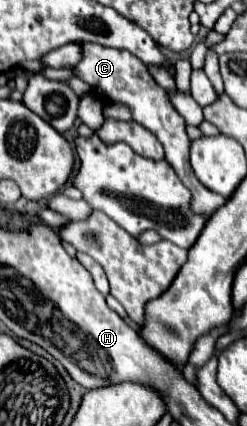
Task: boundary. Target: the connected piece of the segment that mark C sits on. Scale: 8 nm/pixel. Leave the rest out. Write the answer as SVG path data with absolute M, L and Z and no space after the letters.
M84 42L84 58L82 62L76 66L78 70L78 78L88 82L92 86L92 92L96 96L106 98L108 102L122 102L126 106L130 106L132 110L132 118L134 122L142 124L144 128L148 128L152 134L156 134L156 138L160 140L160 144L164 146L164 156L168 160L168 164L176 170L178 178L188 186L188 190L192 192L192 200L190 200L190 208L196 214L202 216L210 216L216 208L220 208L226 198L222 198L220 194L206 190L206 186L202 186L196 176L194 170L190 166L190 158L188 158L188 150L190 150L190 138L186 134L186 124L184 118L172 108L172 104L166 98L164 88L160 88L154 78L150 76L148 68L144 66L144 62L140 58L134 58L134 54L126 52L126 50L116 50L116 48L106 48L106 46L98 46L98 44L88 44Z

